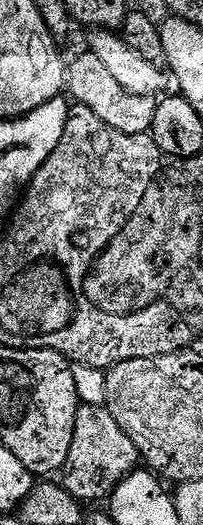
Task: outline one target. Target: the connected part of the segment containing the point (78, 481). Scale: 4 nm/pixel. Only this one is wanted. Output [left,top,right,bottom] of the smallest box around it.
[63,406,139,501]

